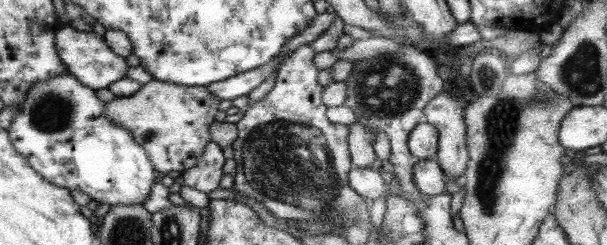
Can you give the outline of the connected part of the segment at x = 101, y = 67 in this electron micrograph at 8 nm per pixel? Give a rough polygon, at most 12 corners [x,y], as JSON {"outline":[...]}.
{"outline":[[68,24],[57,56],[81,84],[98,91],[127,77],[126,58],[104,36]]}

